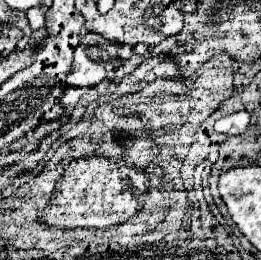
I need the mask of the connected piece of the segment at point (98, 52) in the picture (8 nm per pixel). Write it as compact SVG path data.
M87 32L75 50L73 70L67 78L69 86L85 88L97 86L103 80L111 80L115 68L121 64L115 46L97 32Z

